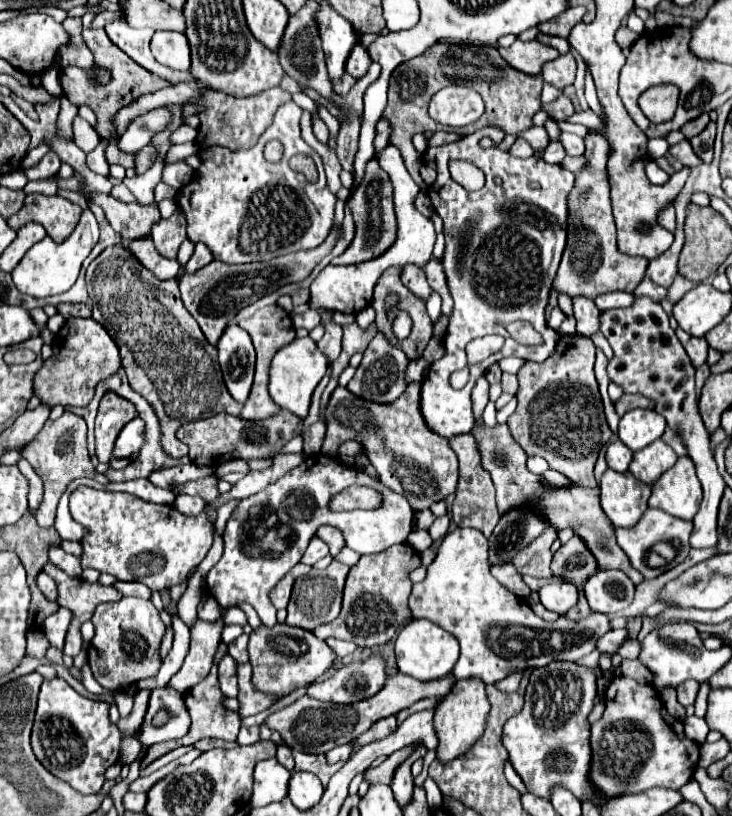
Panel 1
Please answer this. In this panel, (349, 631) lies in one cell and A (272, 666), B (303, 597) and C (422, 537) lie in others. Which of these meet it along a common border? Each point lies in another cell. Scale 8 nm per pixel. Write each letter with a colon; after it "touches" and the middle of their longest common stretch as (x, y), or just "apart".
A: touches (316, 636)
B: touches (340, 606)
C: touches (412, 548)

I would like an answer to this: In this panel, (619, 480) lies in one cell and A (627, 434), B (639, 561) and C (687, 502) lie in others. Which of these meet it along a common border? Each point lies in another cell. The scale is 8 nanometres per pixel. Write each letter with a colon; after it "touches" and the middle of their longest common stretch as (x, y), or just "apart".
A: apart
B: touches (634, 524)
C: touches (649, 497)

